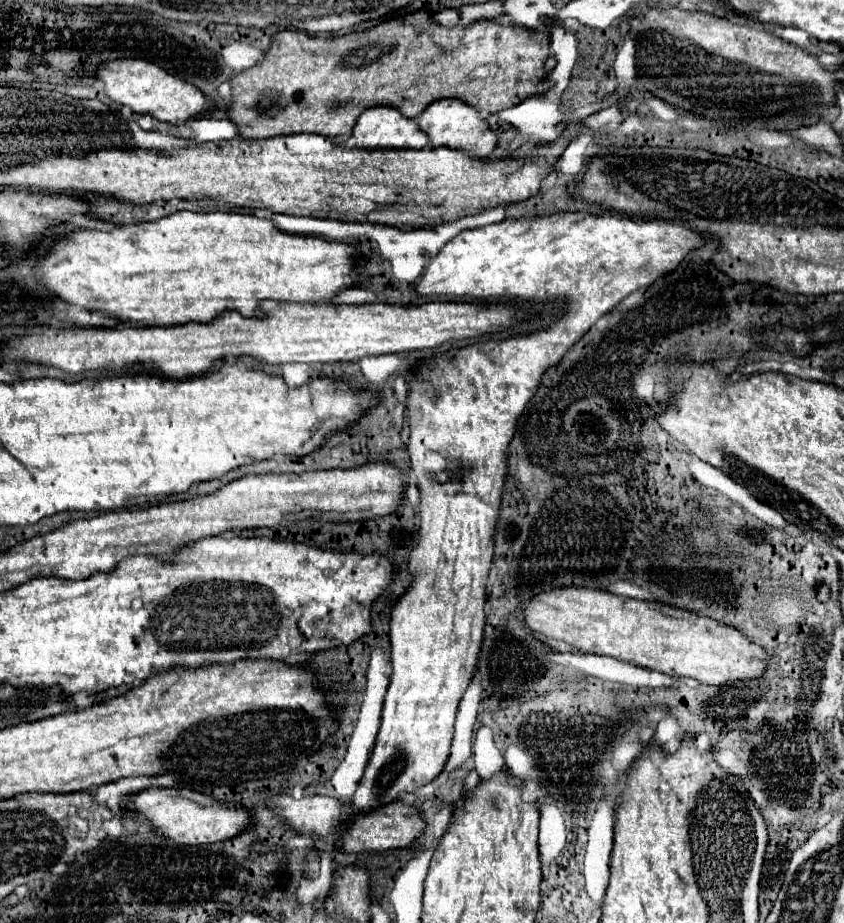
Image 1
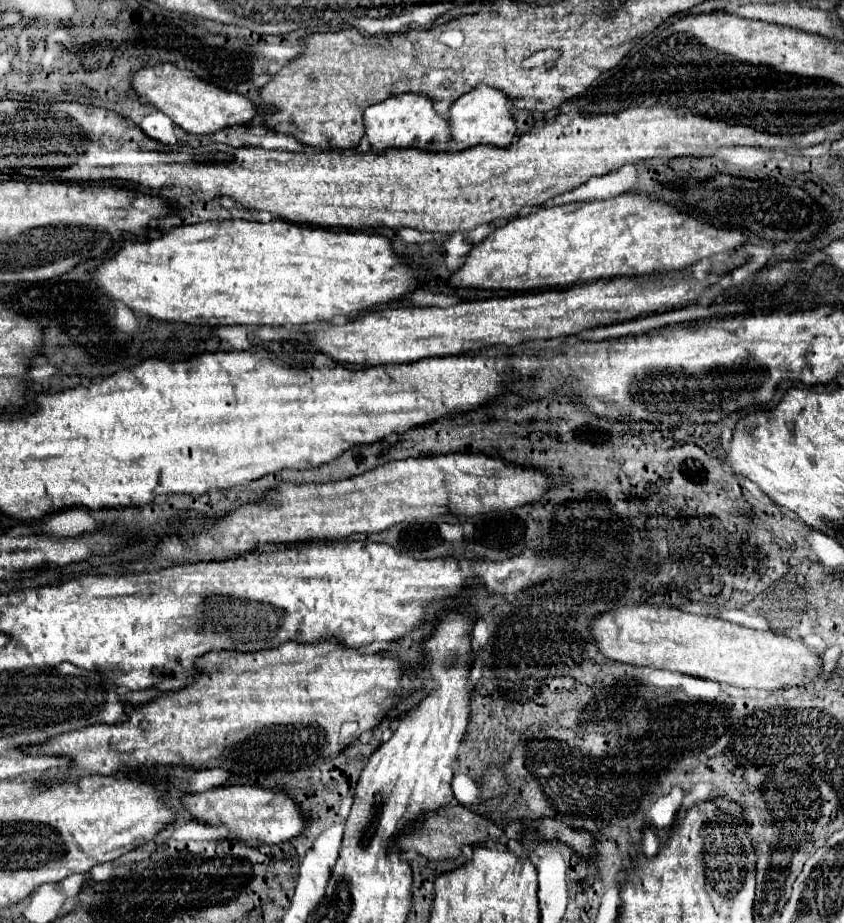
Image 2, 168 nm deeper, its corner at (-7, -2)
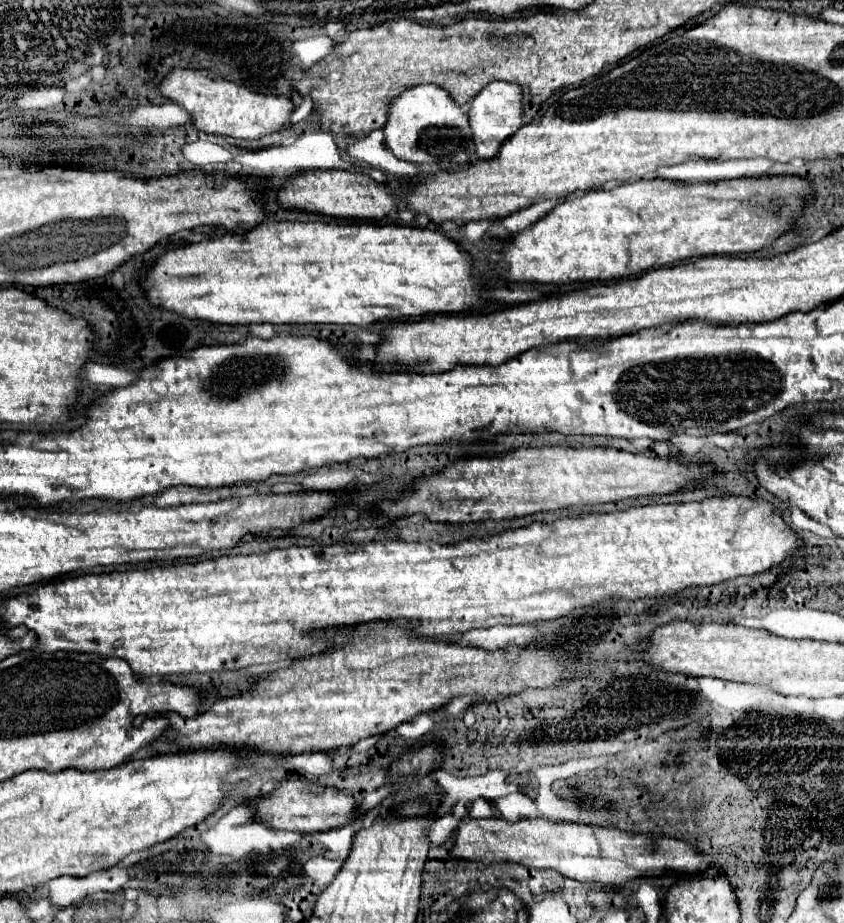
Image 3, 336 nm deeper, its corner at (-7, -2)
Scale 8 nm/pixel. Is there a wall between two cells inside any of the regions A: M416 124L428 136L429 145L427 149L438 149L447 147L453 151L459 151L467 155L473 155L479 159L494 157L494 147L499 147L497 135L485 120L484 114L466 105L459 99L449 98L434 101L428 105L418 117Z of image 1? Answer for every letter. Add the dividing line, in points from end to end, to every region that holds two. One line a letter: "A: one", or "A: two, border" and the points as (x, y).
A: one

